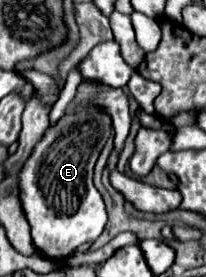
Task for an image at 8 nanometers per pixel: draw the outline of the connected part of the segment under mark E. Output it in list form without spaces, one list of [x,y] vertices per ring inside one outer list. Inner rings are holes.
[[[71,106],[67,108],[65,116],[45,132],[43,140],[35,146],[33,154],[25,162],[25,168],[19,174],[21,202],[25,216],[31,224],[33,242],[37,250],[41,250],[47,258],[63,260],[71,250],[75,250],[85,242],[95,242],[103,232],[103,226],[107,222],[107,212],[101,194],[93,186],[93,166],[109,134],[111,134],[111,118],[107,114],[103,114],[97,108]]]

